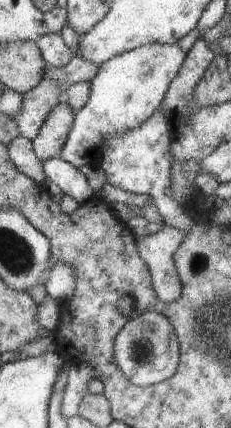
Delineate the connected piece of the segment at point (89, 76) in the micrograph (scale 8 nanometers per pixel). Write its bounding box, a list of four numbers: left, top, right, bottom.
[43,56,101,86]

